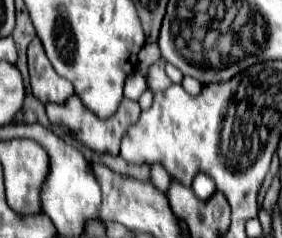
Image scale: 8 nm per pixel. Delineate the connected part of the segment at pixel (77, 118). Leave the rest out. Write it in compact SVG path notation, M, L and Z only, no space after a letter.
M71 95L71 99L67 99L67 103L63 103L63 107L59 107L59 103L47 103L47 115L49 115L49 121L53 125L69 127L69 131L83 145L87 145L87 147L91 147L91 149L95 149L99 153L111 153L111 155L119 153L121 139L123 139L127 127L133 125L139 119L139 113L141 113L139 103L131 101L127 97L123 97L123 103L115 111L115 115L111 115L111 119L99 119L93 111L87 111L87 107L83 107L83 101L79 99L79 95Z

